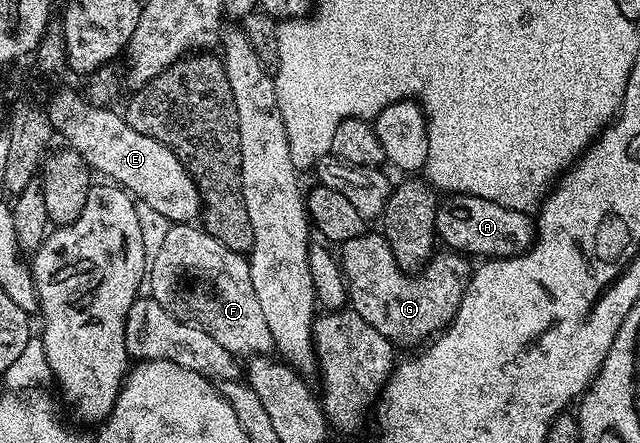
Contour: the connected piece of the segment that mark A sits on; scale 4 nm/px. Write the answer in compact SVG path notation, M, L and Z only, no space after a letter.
M453 193L445 196L436 207L436 231L442 231L439 240L449 250L461 254L477 253L480 259L519 257L532 248L538 229L522 209L502 207L502 203L482 199L469 193Z

